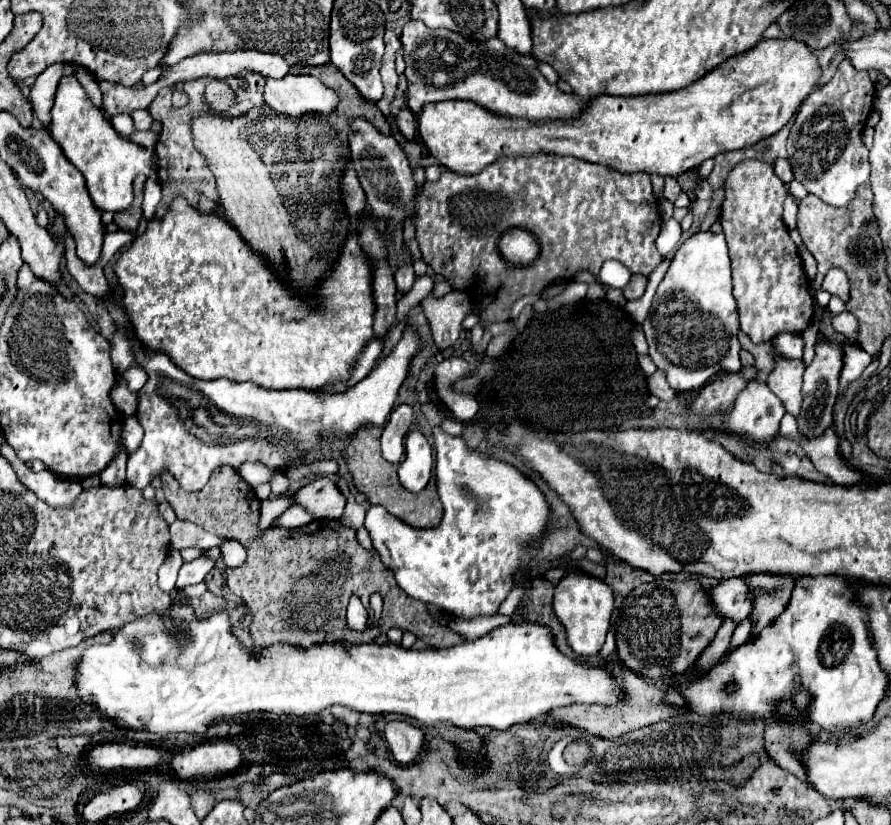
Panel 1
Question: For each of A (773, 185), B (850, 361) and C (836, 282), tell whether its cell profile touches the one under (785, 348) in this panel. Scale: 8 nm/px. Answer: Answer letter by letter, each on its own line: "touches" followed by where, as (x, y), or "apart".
A: touches (785, 331)
B: apart
C: apart

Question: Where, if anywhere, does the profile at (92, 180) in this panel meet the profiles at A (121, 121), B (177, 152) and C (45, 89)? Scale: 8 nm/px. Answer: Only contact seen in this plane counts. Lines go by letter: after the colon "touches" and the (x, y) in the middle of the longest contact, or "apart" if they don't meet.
A: touches (116, 129)
B: touches (156, 161)
C: touches (53, 99)

